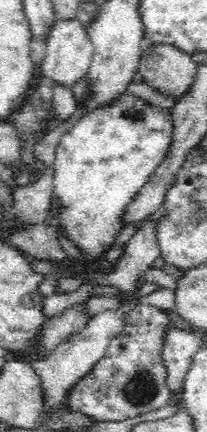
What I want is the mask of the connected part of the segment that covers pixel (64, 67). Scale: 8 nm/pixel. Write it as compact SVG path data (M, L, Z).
M62 19L55 21L46 39L46 51L41 69L42 77L71 88L81 77L89 73L94 53L93 43L89 41L87 29L81 26L78 19Z

